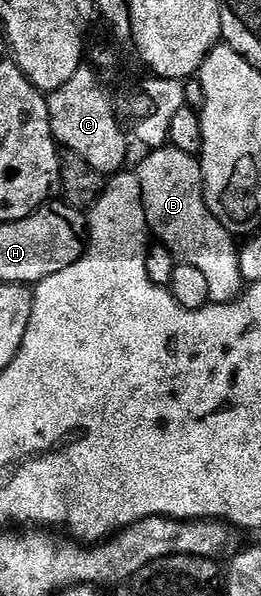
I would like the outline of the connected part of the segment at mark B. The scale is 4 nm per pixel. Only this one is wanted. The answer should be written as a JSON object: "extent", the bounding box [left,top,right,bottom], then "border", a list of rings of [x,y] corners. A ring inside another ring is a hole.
{"extent":[137,145,245,303],"border":[[[166,145],[155,150],[148,150],[137,166],[137,174],[141,181],[141,197],[145,205],[145,217],[150,234],[155,235],[162,246],[169,248],[180,263],[193,265],[209,280],[211,303],[233,303],[245,290],[241,261],[239,260],[240,244],[236,236],[228,233],[209,213],[207,198],[203,192],[203,165],[196,156],[181,153],[181,149]]]}

